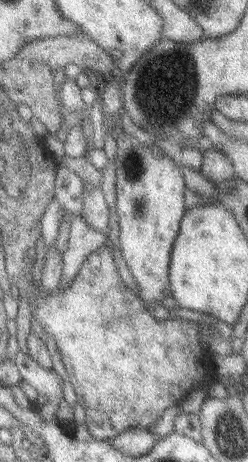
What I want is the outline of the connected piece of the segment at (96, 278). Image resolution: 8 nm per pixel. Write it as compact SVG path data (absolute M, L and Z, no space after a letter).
M104 245L99 246L93 253L87 256L85 261L81 262L81 266L77 273L75 273L75 277L73 277L64 288L55 288L53 291L46 292L37 286L36 279L31 279L31 288L29 288L26 293L26 303L28 303L28 308L30 309L33 319L41 326L43 335L47 335L47 338L51 337L53 343L55 343L55 347L57 347L57 351L61 353L61 361L63 361L65 373L67 373L67 381L69 381L71 387L73 387L73 391L76 395L76 403L79 403L83 408L85 415L84 424L86 425L87 431L93 436L93 439L110 441L117 434L133 428L150 429L155 425L158 417L163 413L163 410L175 405L181 395L186 394L188 391L200 385L205 385L207 379L214 381L214 355L199 346L196 333L200 330L200 326L197 326L195 322L182 320L174 316L168 320L156 321L147 308L144 307L141 298L131 289L127 288L121 281L112 260L112 250Z

